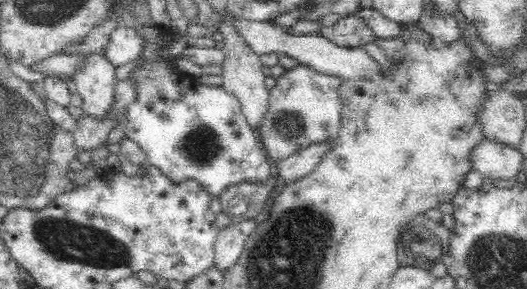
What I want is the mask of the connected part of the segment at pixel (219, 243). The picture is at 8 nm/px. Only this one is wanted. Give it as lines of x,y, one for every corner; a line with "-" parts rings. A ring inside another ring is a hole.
236,223
219,229
214,242
214,267
221,272
233,268
239,262
245,239

